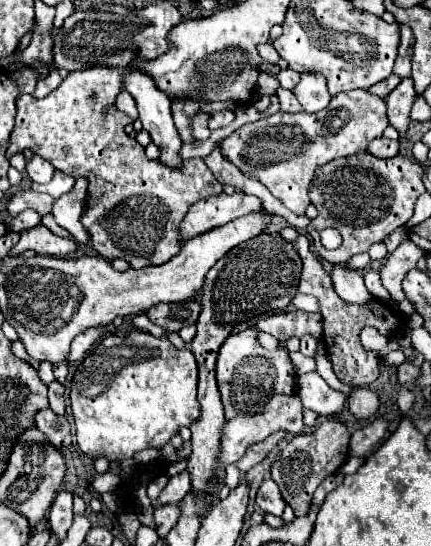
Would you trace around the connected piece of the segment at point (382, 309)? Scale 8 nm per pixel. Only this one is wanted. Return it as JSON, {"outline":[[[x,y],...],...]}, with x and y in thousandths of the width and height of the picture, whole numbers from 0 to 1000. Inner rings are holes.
{"outline":[[[694,430],[680,441],[698,478],[703,478],[703,496],[698,496],[698,511],[694,511],[694,533],[698,537],[717,537],[731,540],[740,548],[745,559],[745,577],[749,577],[749,636],[759,654],[773,665],[773,679],[787,690],[787,698],[805,701],[805,705],[856,705],[865,701],[879,683],[884,683],[884,654],[870,643],[852,643],[838,625],[833,625],[833,610],[842,599],[870,599],[884,614],[907,617],[907,614],[926,614],[930,610],[930,581],[912,577],[912,566],[893,555],[893,551],[861,551],[847,559],[814,559],[805,551],[796,551],[787,540],[777,540],[777,533],[768,529],[768,507],[763,500],[749,493],[740,471],[731,463],[722,463],[717,456],[717,438],[708,430]]]}

